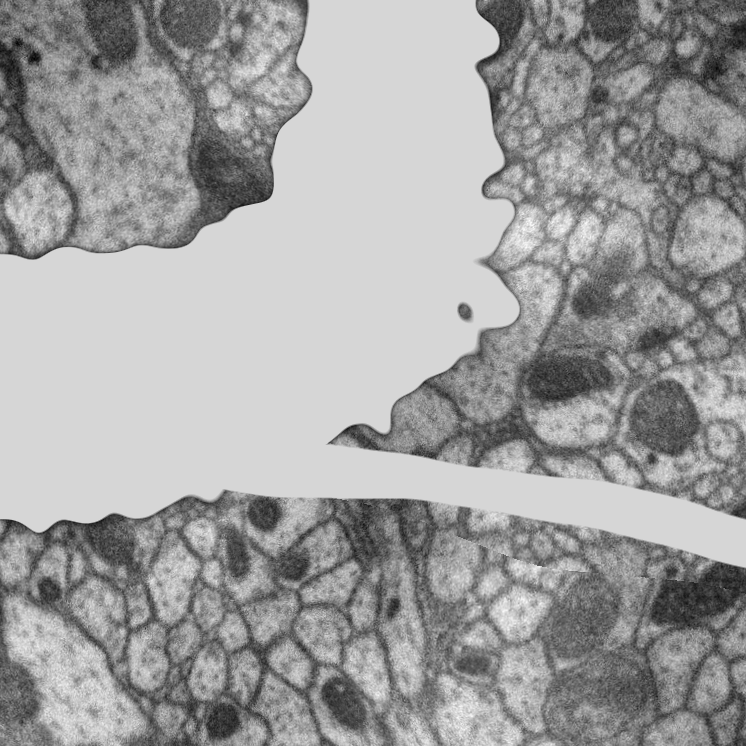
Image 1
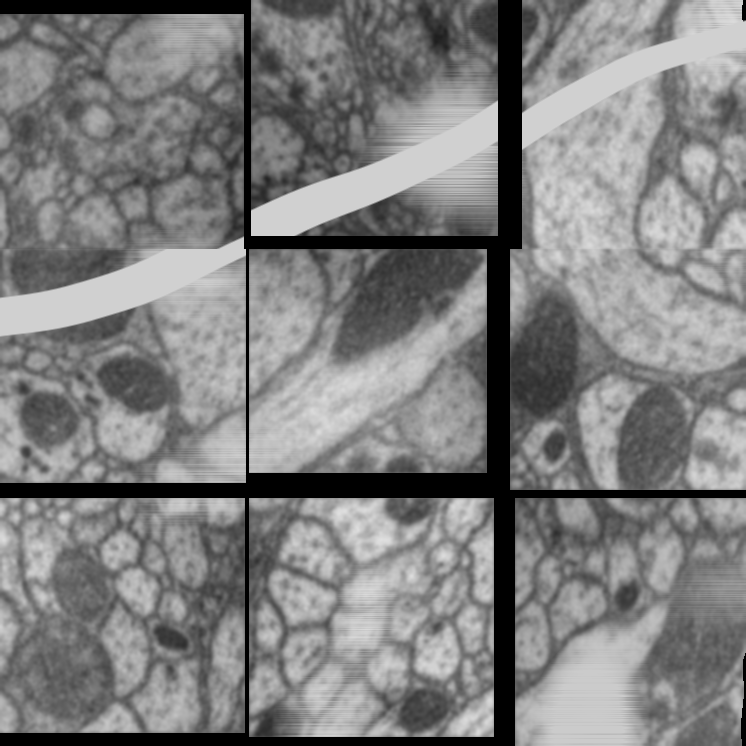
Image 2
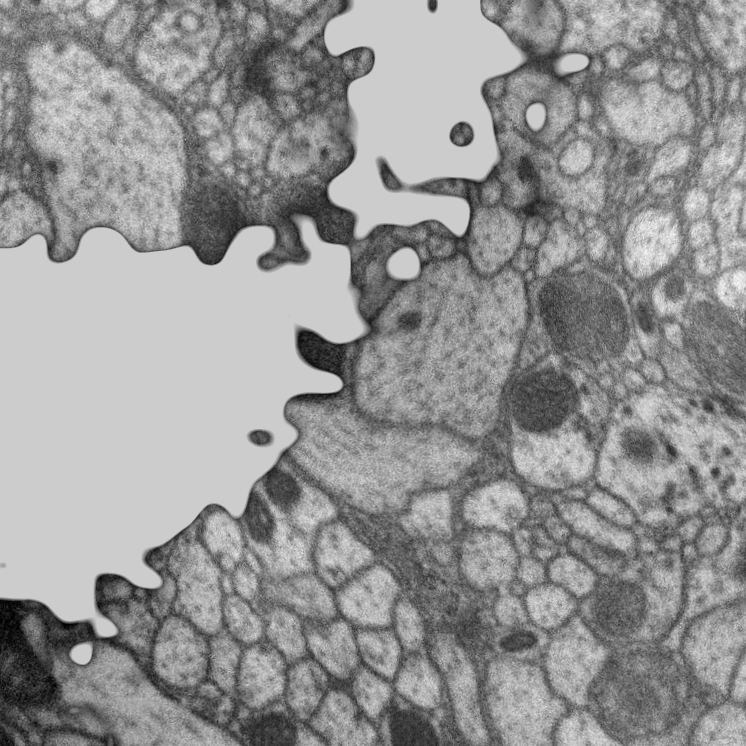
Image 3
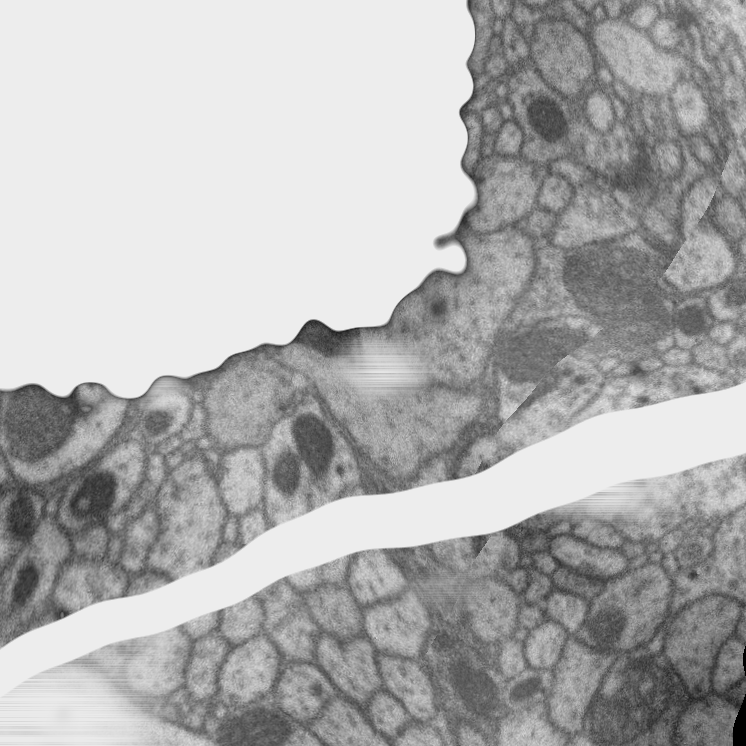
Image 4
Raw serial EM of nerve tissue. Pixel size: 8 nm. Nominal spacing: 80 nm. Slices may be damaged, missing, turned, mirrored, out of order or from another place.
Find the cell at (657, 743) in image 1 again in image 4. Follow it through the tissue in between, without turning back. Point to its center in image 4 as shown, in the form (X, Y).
(707, 732)

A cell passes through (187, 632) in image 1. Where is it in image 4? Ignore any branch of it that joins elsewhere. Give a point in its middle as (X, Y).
(208, 653)

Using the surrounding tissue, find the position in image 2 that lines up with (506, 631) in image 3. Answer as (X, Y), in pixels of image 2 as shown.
(176, 626)

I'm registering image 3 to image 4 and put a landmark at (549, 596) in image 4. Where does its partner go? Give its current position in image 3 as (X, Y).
(560, 558)

